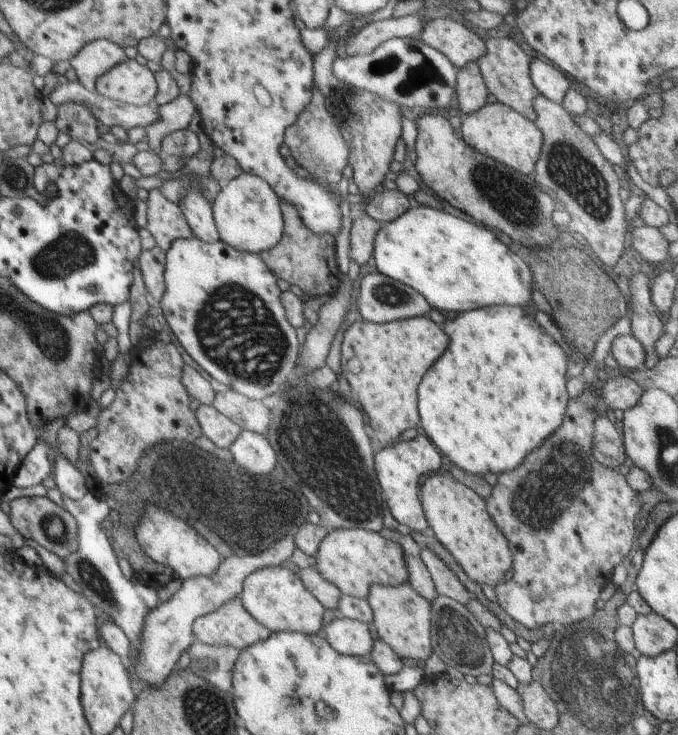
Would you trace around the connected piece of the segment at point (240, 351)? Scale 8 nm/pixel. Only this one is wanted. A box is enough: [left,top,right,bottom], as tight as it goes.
[160,236,302,398]

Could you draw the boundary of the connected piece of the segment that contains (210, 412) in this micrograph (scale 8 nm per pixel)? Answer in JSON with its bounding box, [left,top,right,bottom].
[195,405,242,448]

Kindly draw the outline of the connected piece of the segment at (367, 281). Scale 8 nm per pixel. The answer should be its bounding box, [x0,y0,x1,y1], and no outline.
[357,271,432,323]

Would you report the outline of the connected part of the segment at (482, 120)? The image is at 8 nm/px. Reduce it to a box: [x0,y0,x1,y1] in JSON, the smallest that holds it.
[459,100,543,176]

